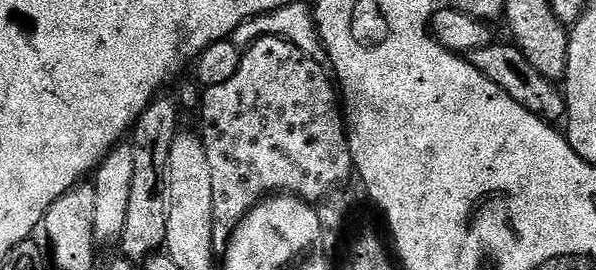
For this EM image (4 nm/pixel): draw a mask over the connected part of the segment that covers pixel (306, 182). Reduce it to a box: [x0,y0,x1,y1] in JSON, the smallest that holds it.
[200,36,355,254]

